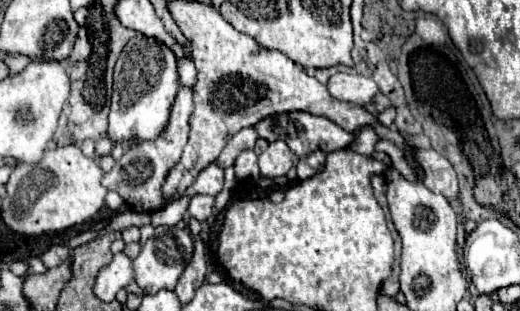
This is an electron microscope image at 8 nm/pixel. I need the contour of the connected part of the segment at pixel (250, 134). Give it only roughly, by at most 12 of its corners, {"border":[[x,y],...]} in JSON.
{"border":[[242,129],[228,141],[216,162],[224,169],[234,165],[242,150],[253,149],[259,135]]}

